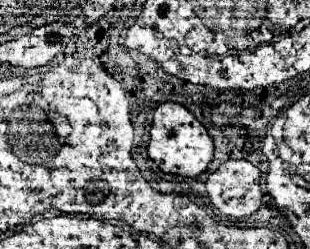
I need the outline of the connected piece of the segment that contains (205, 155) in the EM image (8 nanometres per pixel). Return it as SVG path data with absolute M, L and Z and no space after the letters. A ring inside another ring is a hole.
M165 102L157 106L151 126L151 142L147 146L149 158L165 172L195 178L203 174L213 160L213 140L207 134L207 128L181 104Z

